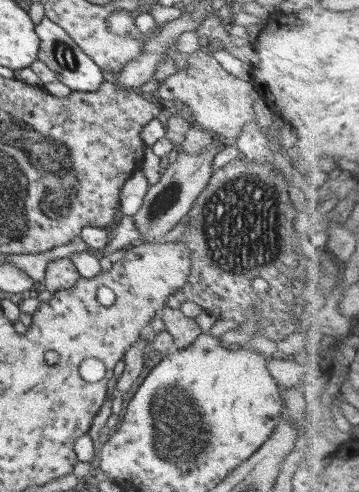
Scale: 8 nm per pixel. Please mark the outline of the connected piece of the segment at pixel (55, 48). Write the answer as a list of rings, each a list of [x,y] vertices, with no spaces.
[[[43,18],[37,25],[34,25],[34,32],[39,38],[36,59],[55,73],[58,81],[69,87],[71,92],[90,92],[99,87],[99,84],[105,79],[103,70],[77,47],[77,44],[61,27],[57,27],[53,21]]]

